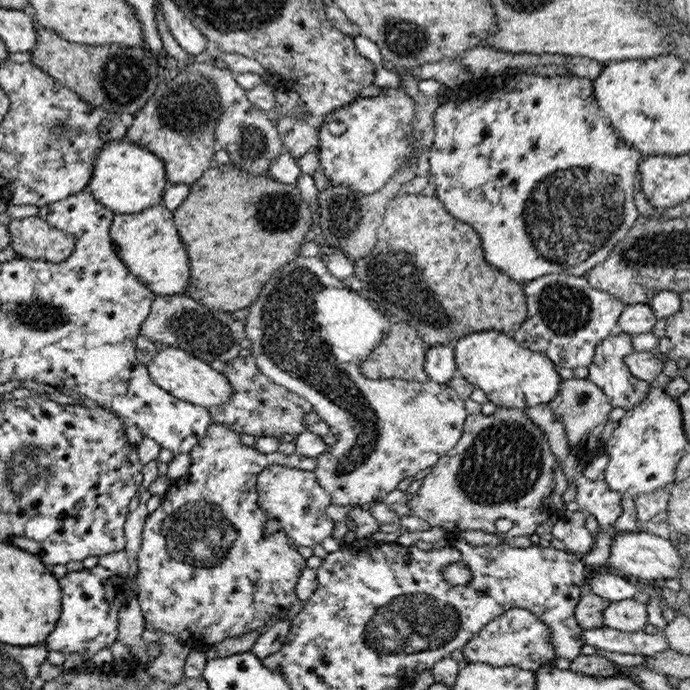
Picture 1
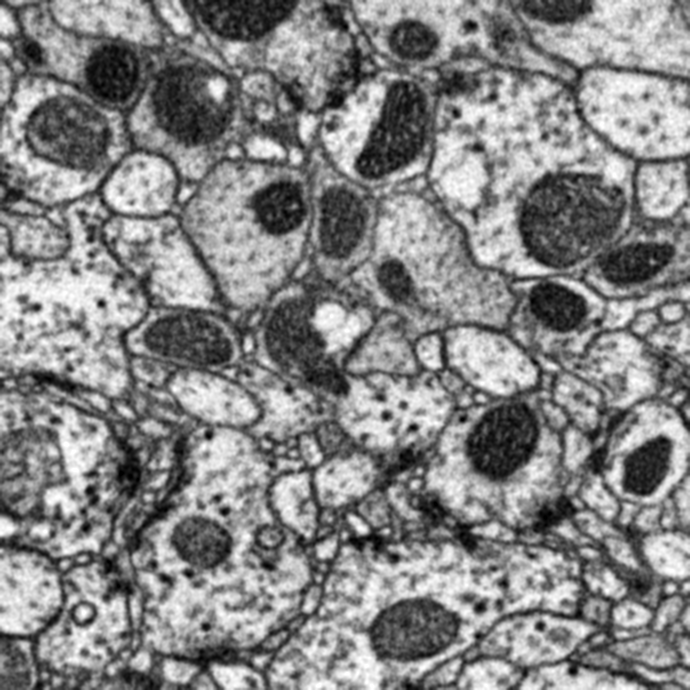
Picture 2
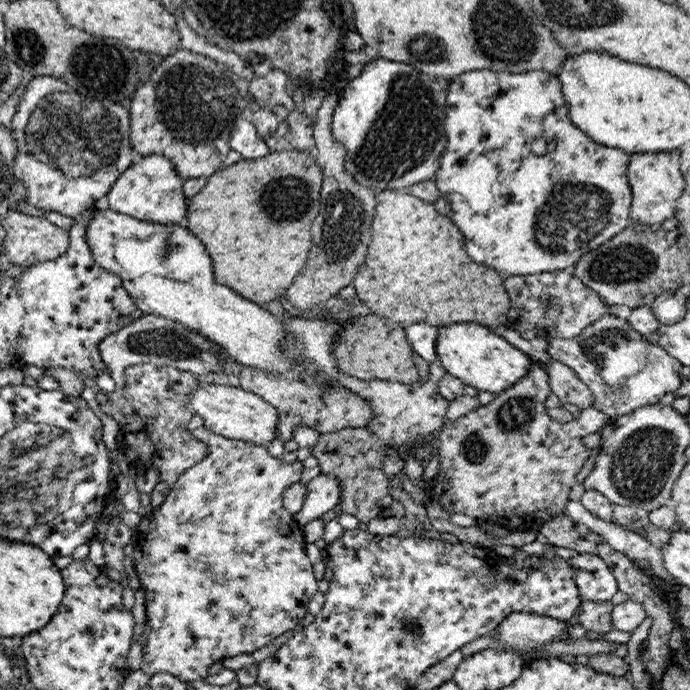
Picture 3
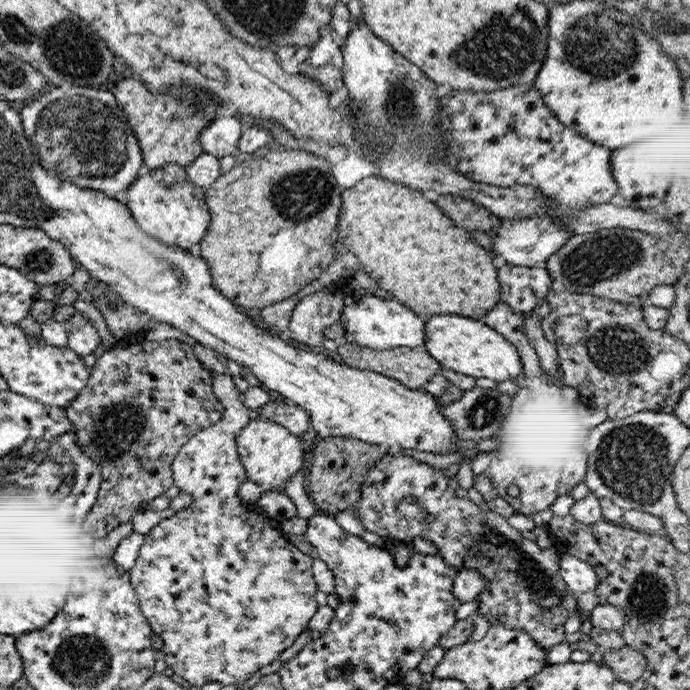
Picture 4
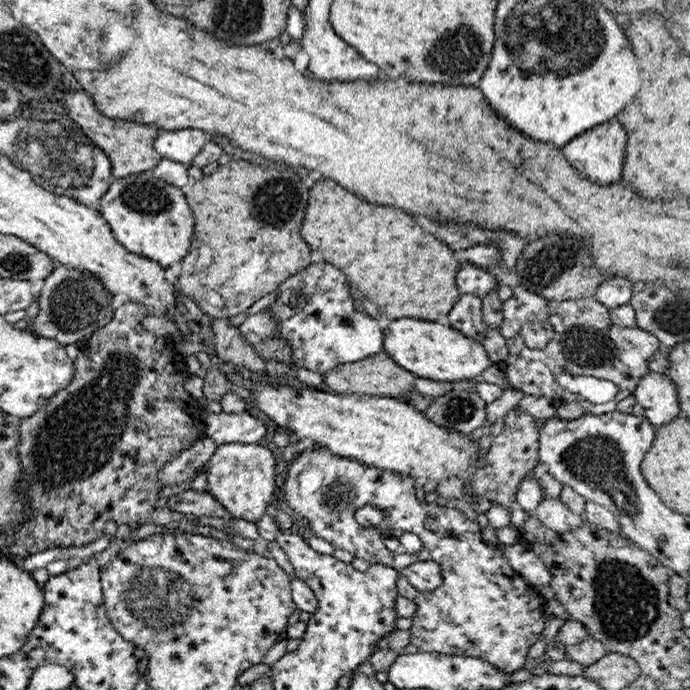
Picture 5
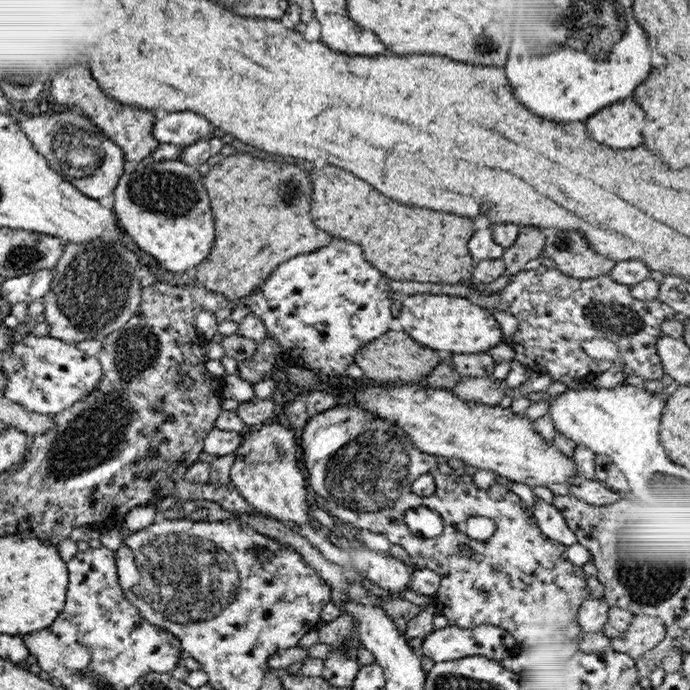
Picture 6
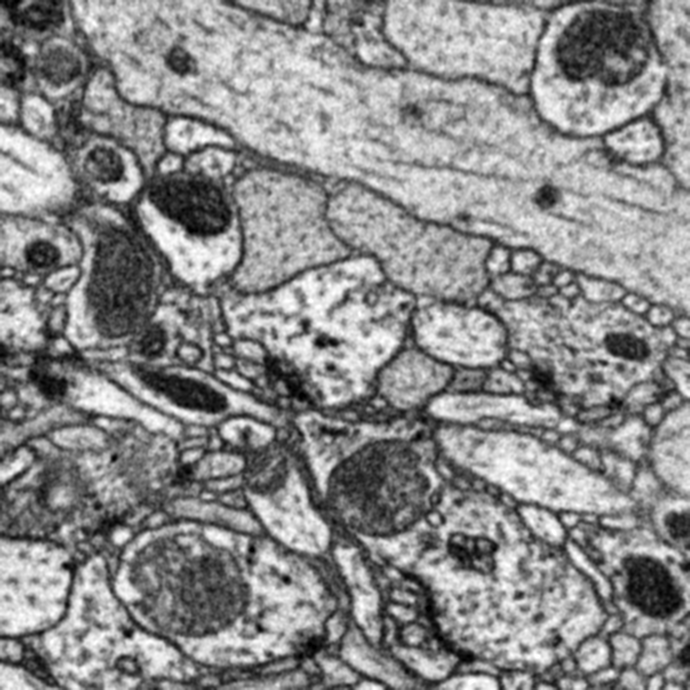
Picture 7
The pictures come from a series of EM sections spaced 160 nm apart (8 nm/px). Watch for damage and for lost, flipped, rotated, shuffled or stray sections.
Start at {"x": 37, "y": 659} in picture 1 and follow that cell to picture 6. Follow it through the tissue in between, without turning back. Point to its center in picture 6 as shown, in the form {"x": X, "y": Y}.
{"x": 11, "y": 647}

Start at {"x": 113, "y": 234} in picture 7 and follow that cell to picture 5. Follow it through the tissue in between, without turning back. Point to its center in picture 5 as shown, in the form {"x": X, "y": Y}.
{"x": 73, "y": 303}

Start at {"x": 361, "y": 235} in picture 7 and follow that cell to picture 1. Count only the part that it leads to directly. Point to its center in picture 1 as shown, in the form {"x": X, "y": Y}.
{"x": 429, "y": 270}

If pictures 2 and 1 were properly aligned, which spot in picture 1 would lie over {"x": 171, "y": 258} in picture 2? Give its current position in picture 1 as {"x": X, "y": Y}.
{"x": 168, "y": 258}

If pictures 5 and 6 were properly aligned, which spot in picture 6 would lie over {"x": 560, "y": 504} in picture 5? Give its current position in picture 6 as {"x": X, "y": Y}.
{"x": 584, "y": 477}

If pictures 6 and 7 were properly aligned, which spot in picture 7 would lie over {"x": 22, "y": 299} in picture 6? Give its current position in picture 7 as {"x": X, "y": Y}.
{"x": 37, "y": 299}

